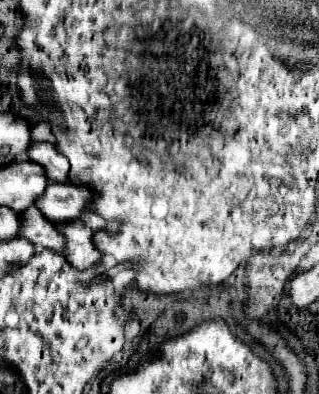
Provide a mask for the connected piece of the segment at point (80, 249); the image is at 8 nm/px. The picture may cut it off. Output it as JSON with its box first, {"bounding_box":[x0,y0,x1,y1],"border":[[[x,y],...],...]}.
{"bounding_box":[55,214,105,270],"border":[[[81,214],[69,222],[63,224],[55,224],[57,232],[63,234],[65,238],[65,260],[77,268],[77,270],[85,270],[91,268],[93,264],[101,262],[101,254],[97,254],[97,250],[93,250],[93,230],[99,230],[101,226],[105,226],[105,222],[101,222],[101,218],[97,218],[97,214]]]}

